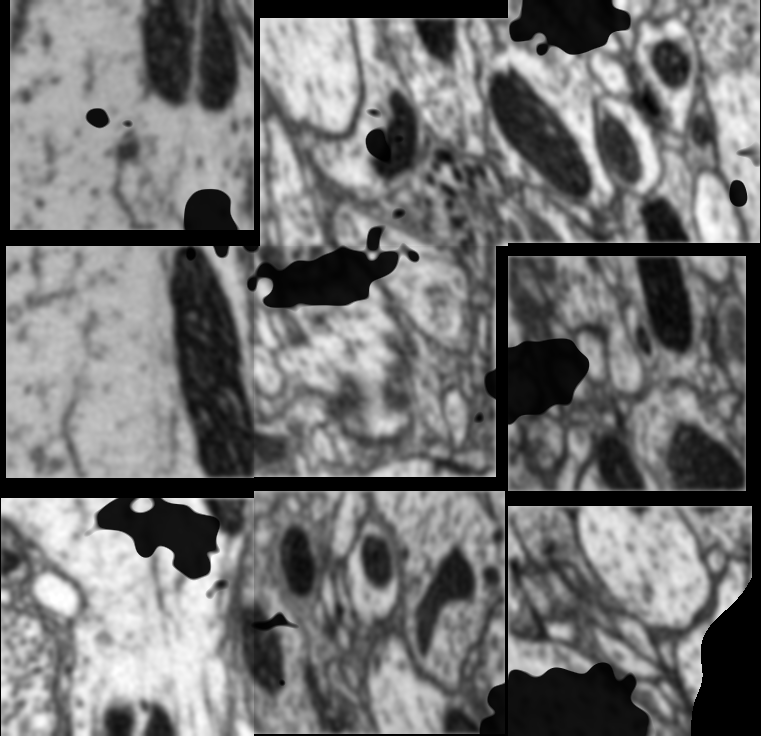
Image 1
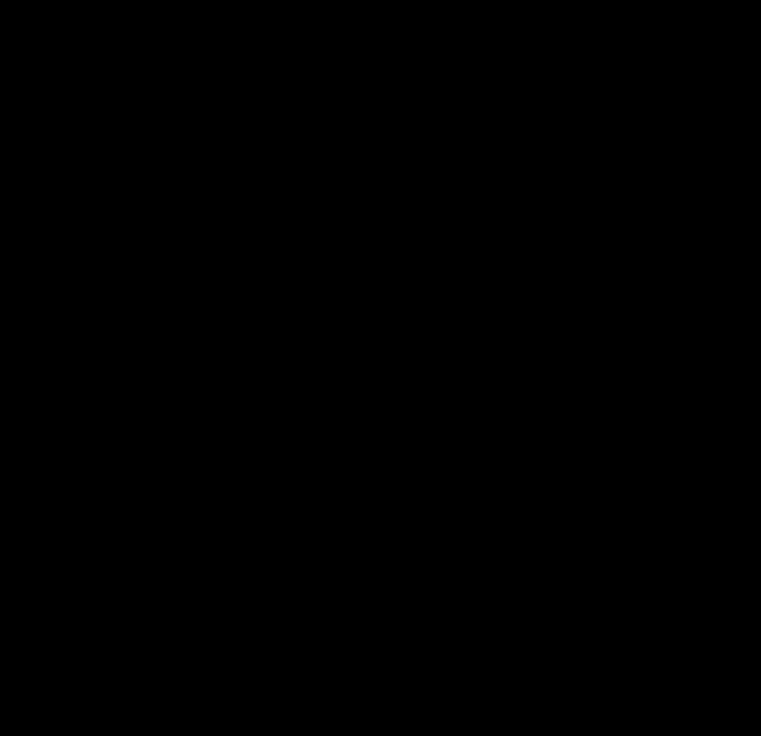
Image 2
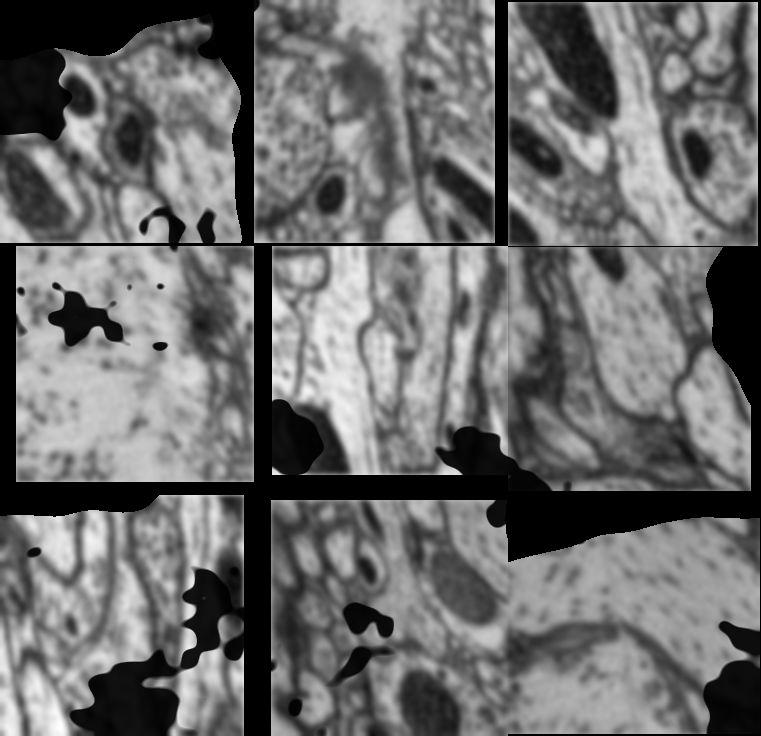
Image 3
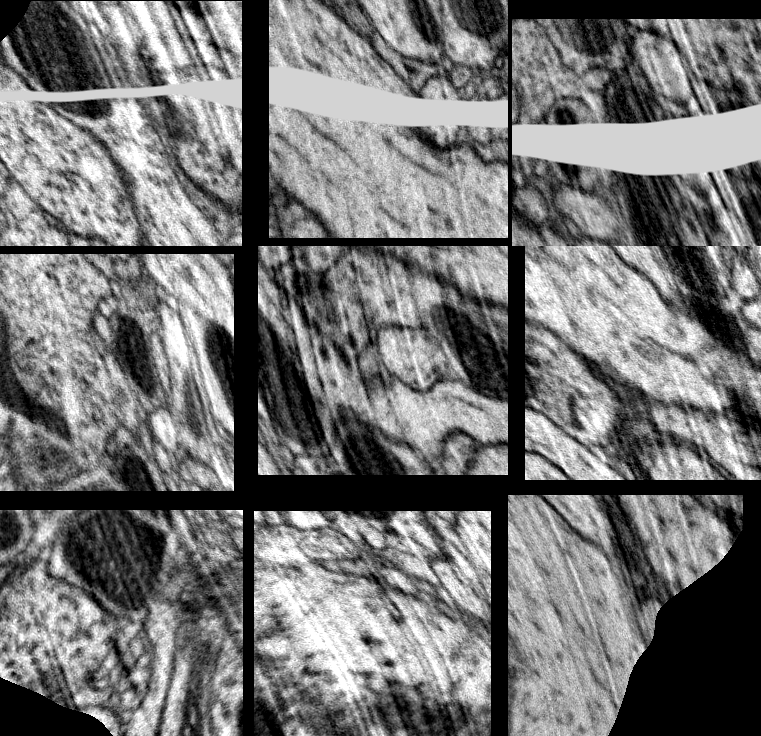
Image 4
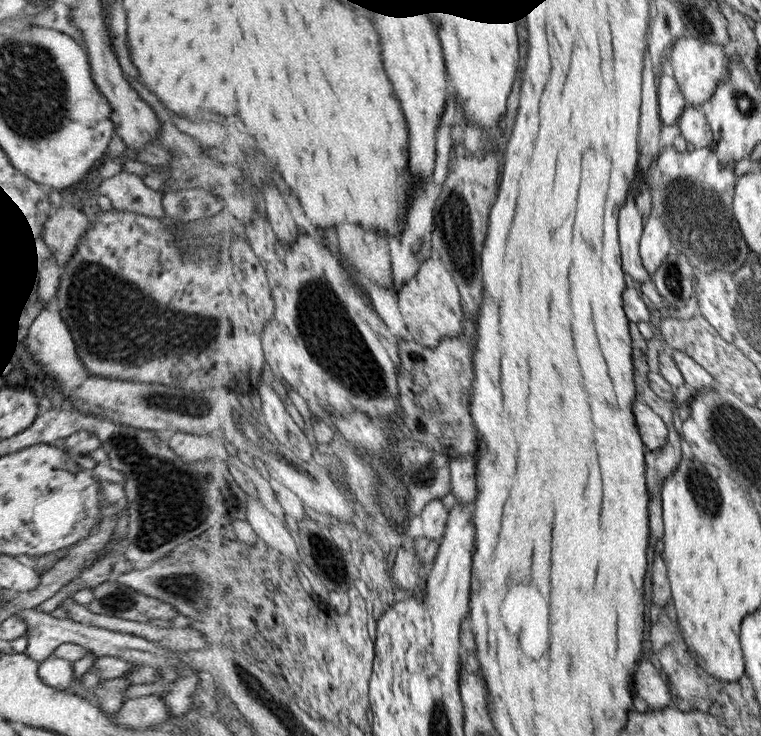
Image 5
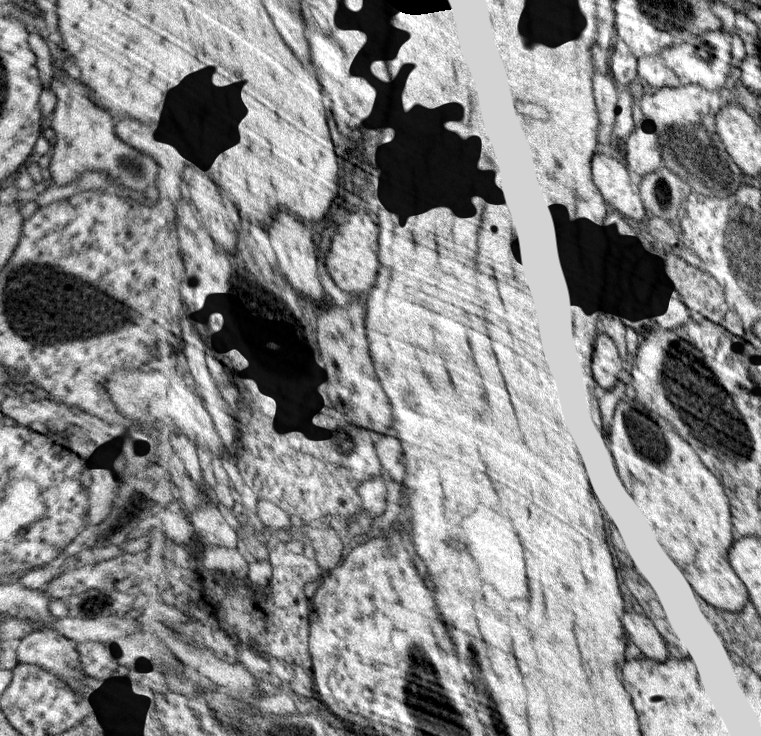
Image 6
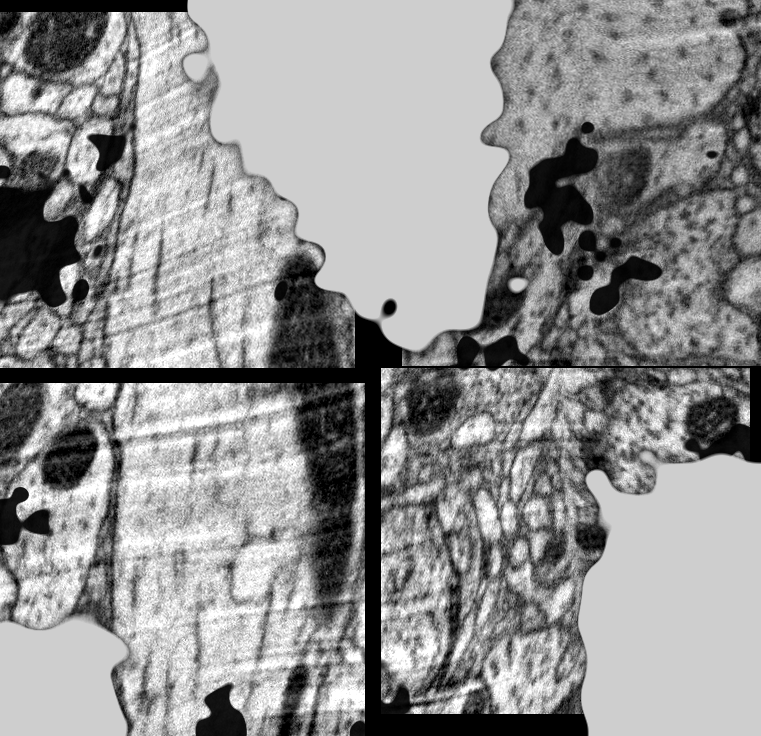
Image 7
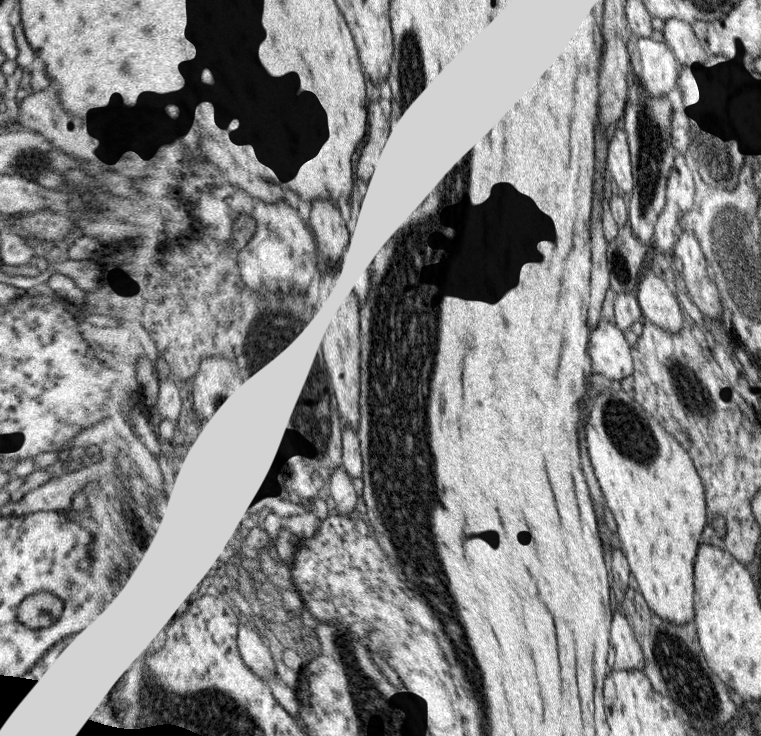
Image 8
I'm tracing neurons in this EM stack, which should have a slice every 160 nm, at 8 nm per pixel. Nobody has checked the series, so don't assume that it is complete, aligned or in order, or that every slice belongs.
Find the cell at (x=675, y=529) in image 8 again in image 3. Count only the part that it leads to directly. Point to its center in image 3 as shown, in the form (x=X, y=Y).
(x=635, y=327)

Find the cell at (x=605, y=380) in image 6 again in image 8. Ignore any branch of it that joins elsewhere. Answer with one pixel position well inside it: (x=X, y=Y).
(x=612, y=355)

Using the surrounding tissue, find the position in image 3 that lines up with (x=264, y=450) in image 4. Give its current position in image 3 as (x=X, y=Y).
(x=478, y=12)

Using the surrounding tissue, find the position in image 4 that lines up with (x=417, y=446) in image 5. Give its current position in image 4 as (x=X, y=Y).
(x=301, y=344)

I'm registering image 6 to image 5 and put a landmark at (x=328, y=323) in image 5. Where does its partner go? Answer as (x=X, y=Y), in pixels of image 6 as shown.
(x=268, y=298)

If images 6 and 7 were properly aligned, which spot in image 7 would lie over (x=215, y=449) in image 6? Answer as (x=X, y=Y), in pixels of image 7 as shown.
(x=520, y=381)

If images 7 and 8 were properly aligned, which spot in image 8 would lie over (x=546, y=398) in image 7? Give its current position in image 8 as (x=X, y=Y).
(x=152, y=348)

